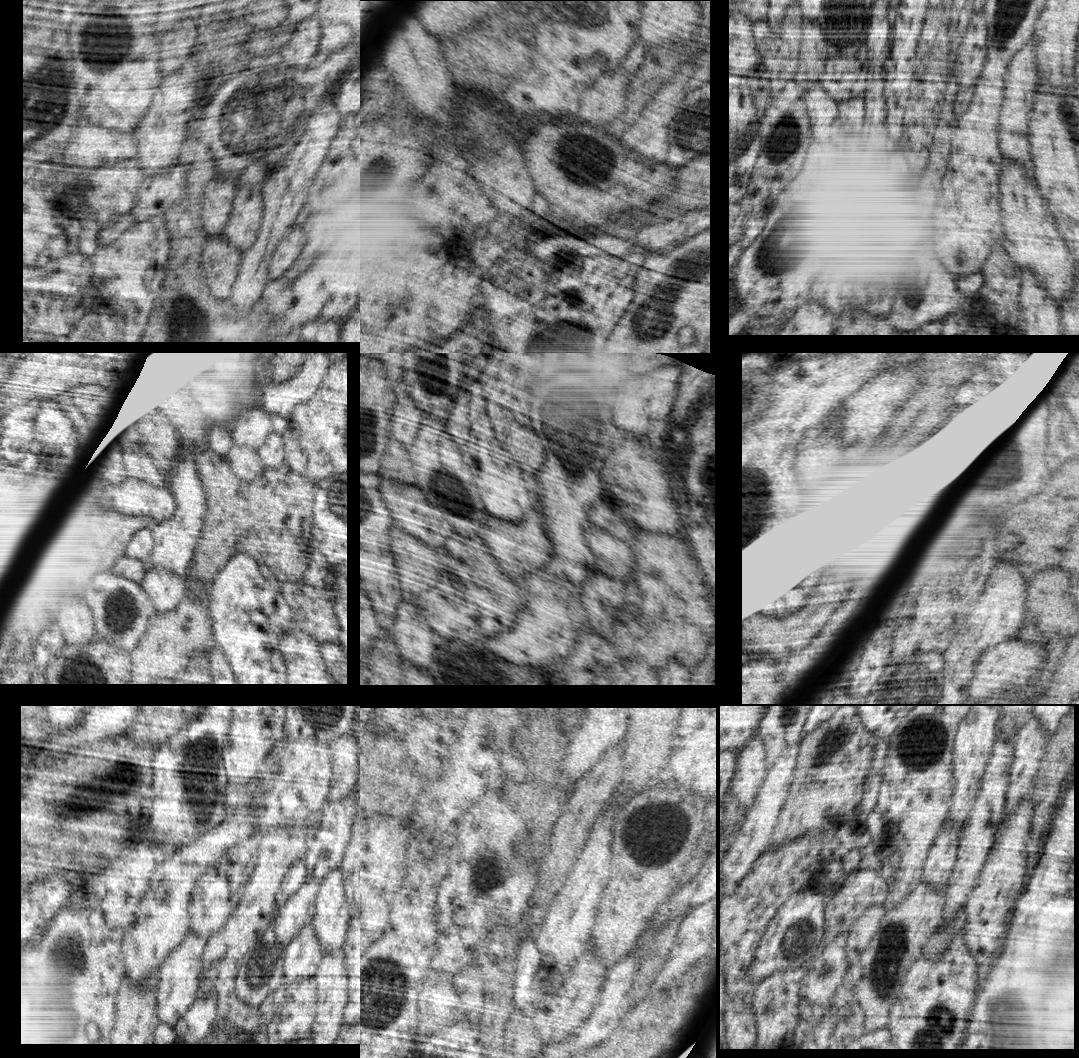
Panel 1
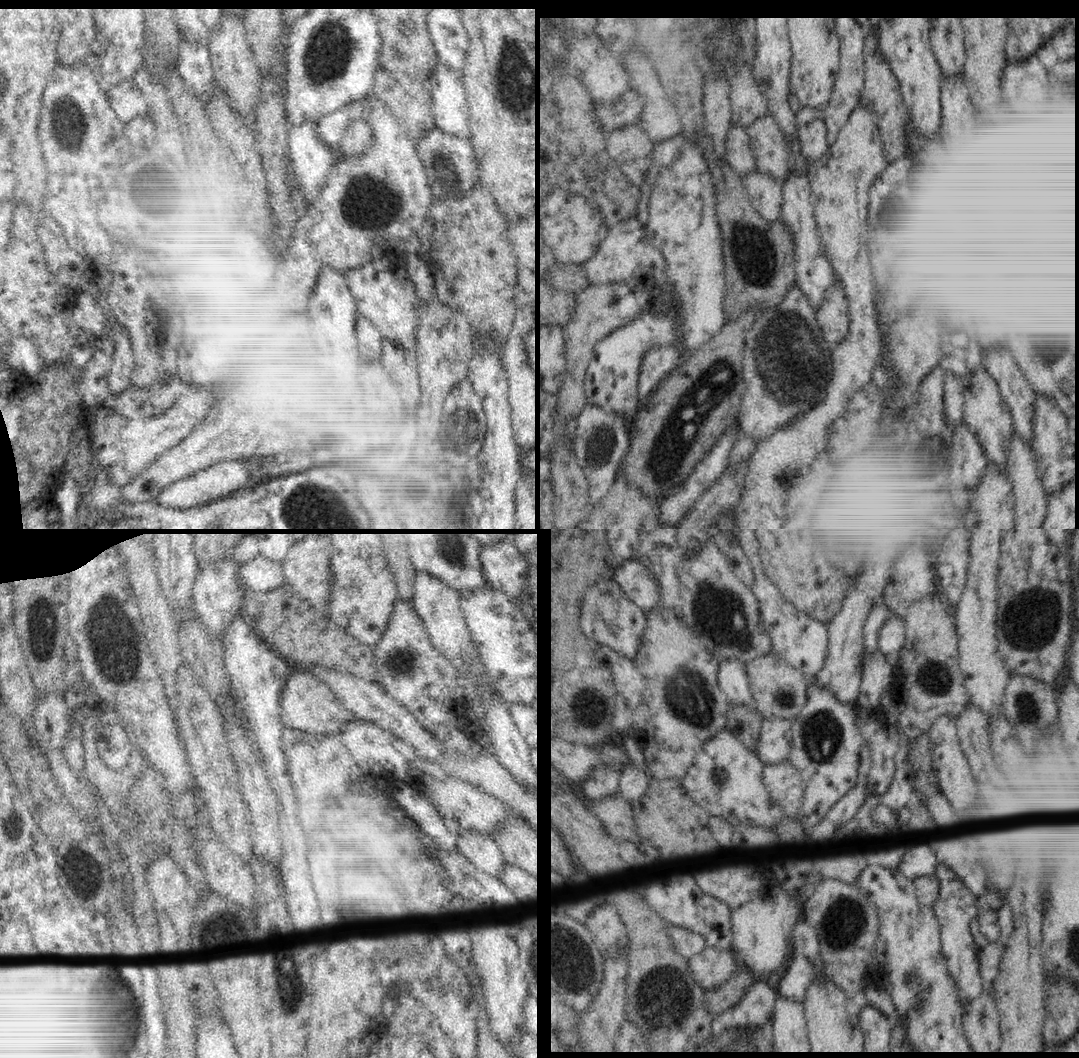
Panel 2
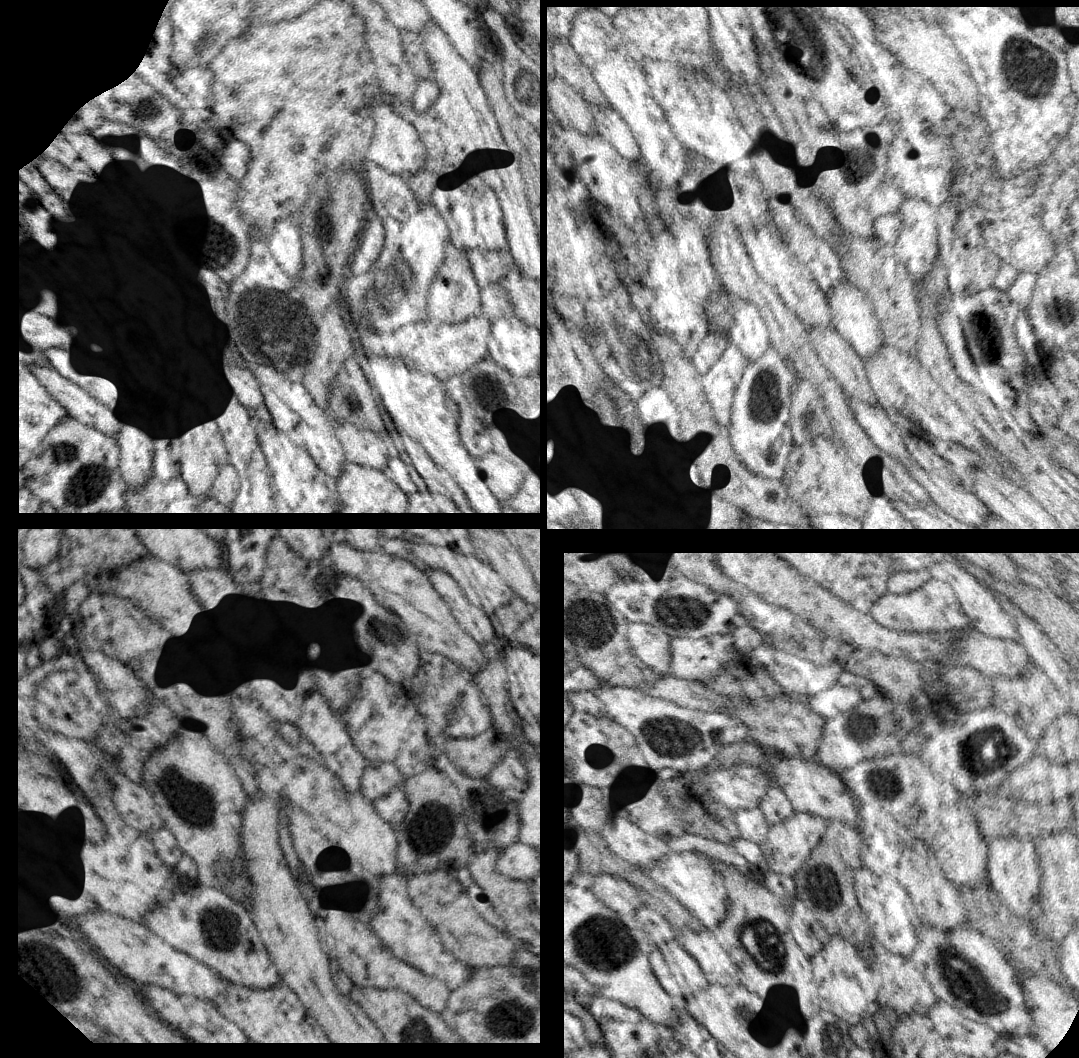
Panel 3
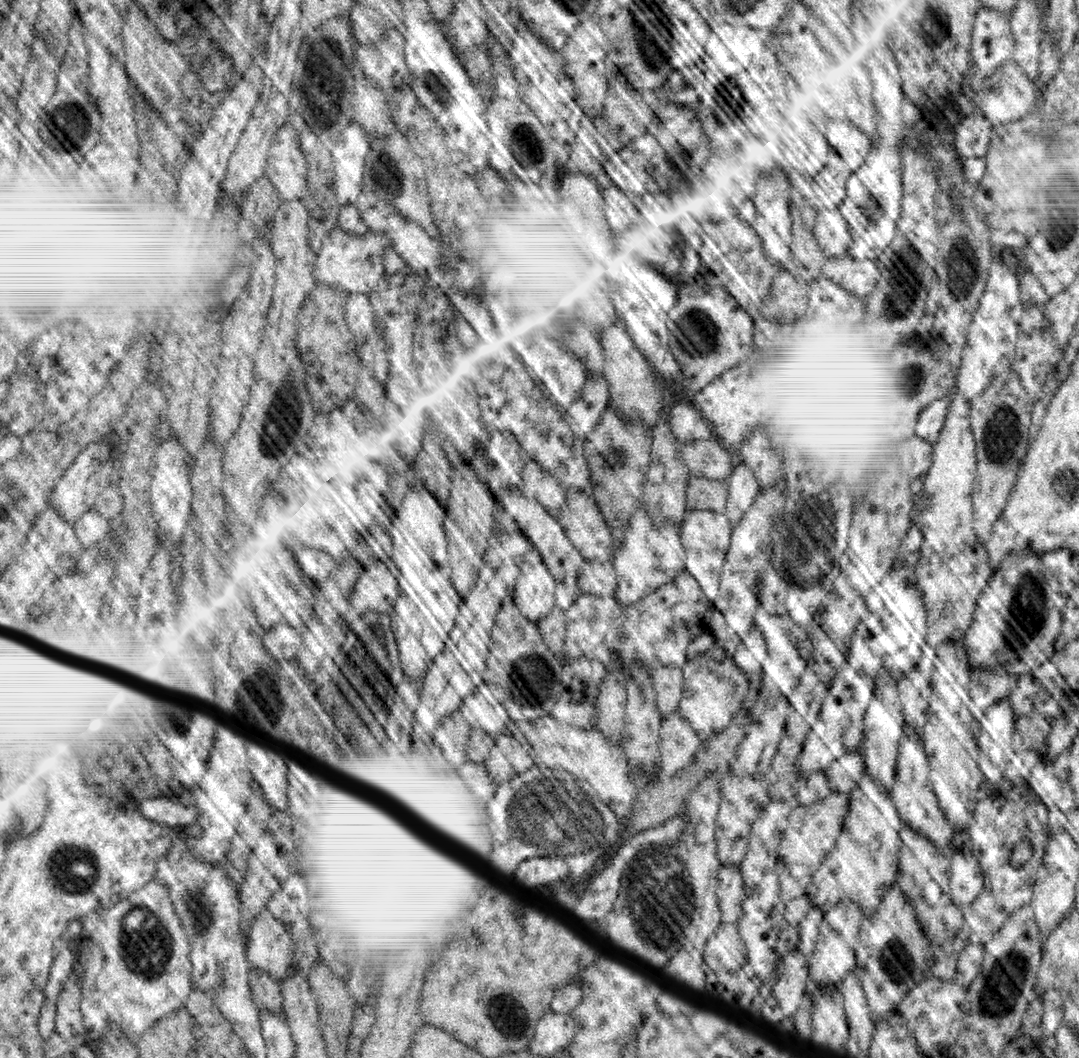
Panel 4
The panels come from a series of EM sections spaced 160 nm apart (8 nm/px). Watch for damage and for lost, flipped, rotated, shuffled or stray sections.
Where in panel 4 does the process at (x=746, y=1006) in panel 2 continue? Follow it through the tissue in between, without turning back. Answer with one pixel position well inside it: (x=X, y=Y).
(x=707, y=536)

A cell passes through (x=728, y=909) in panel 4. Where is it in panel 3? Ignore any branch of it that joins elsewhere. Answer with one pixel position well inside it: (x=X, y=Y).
(x=247, y=388)

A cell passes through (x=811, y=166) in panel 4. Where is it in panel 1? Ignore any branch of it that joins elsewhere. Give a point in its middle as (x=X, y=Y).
(x=407, y=416)

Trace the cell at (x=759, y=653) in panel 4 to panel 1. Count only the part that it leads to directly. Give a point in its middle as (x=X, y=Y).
(x=287, y=252)

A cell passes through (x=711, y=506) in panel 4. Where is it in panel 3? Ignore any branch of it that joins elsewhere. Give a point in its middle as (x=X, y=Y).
(x=504, y=622)

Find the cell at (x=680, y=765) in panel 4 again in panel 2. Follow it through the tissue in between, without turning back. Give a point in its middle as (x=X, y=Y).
(x=766, y=195)

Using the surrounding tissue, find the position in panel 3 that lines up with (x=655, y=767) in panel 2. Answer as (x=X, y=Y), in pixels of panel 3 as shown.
(x=754, y=860)

